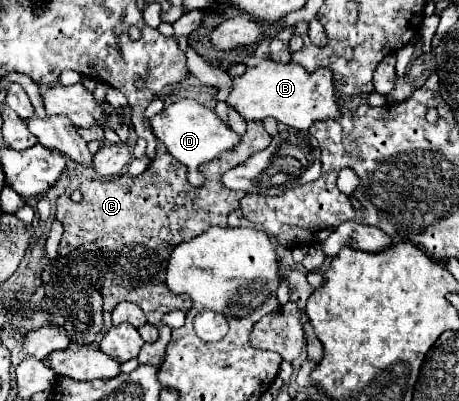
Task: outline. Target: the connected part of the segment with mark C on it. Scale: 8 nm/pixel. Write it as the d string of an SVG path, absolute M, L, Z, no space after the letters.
M249 123L247 133L241 137L241 143L235 149L199 167L207 179L203 187L191 187L187 181L185 165L173 161L173 157L165 153L165 145L157 143L155 159L141 175L121 175L111 181L85 181L79 187L83 193L81 203L73 203L69 195L61 195L57 199L55 217L65 227L63 239L59 243L59 255L69 255L79 247L91 247L93 251L101 253L107 265L105 283L101 287L103 309L113 311L121 301L131 301L141 305L147 323L157 327L159 337L154 343L143 345L137 357L140 364L160 367L171 339L171 329L161 325L161 317L175 309L183 313L191 309L191 299L187 295L175 295L163 283L169 253L181 241L189 241L213 225L225 227L227 211L235 211L247 193L227 189L221 183L223 173L249 159L249 155L269 147L269 143L271 135L265 131L263 123Z

